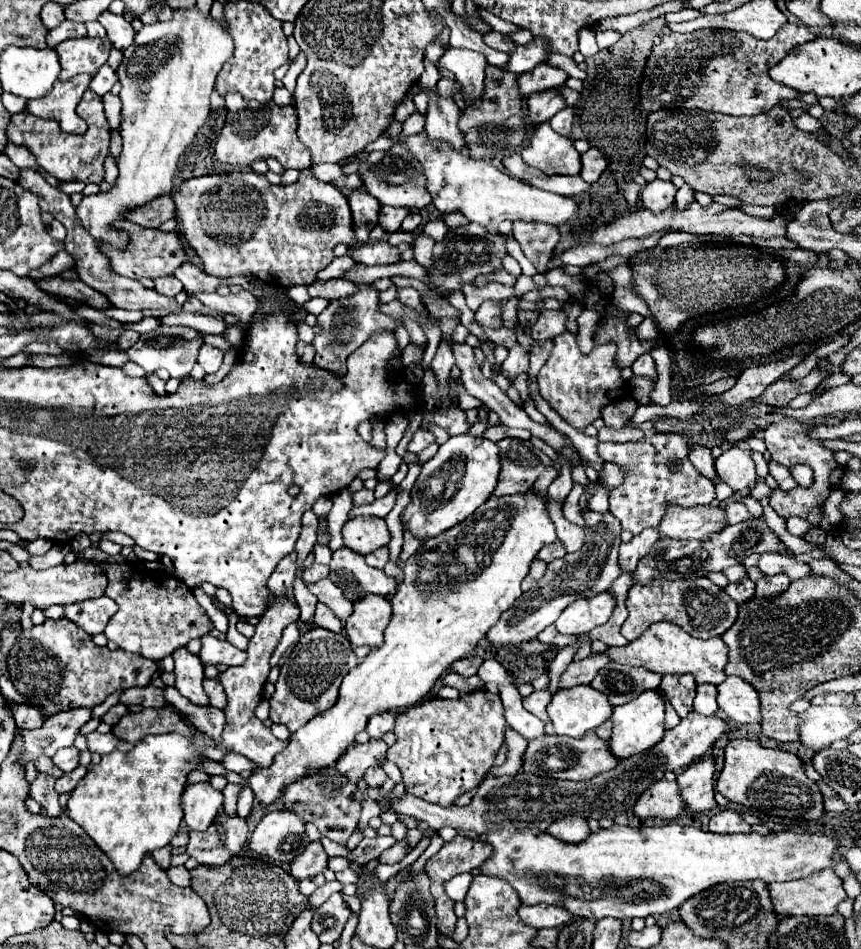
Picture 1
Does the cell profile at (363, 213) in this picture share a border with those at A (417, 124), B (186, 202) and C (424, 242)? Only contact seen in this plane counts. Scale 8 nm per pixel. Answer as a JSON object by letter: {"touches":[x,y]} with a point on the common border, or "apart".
{"A":"apart","B":{"touches":[352,219]},"C":"apart"}

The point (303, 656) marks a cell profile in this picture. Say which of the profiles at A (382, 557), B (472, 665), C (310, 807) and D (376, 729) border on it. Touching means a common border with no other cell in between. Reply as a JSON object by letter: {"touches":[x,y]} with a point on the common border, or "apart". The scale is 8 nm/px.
{"A":"apart","B":"apart","C":"apart","D":"apart"}

